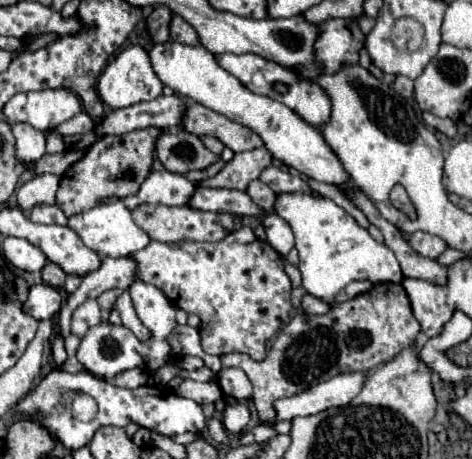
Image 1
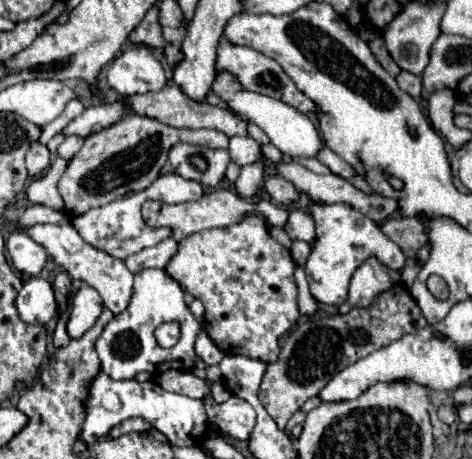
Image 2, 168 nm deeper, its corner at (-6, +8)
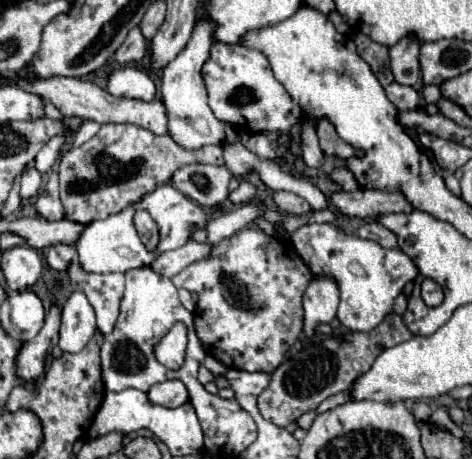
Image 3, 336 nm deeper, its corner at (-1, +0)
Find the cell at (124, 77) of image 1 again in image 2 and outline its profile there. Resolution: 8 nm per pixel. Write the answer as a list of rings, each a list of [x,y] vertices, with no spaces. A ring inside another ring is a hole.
[[[133,46],[113,60],[107,74],[109,86],[123,96],[157,92],[165,86],[165,70],[147,46]]]

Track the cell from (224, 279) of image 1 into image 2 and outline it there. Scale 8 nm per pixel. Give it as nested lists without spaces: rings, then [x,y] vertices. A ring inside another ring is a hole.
[[[249,212],[233,226],[191,234],[183,242],[179,242],[179,252],[173,256],[165,270],[183,286],[183,290],[189,290],[203,302],[207,310],[207,315],[203,318],[204,329],[219,350],[225,350],[225,354],[241,354],[263,362],[277,360],[279,338],[297,324],[301,314],[297,308],[297,284],[293,278],[295,262],[291,258],[291,252],[271,238],[265,218]]]

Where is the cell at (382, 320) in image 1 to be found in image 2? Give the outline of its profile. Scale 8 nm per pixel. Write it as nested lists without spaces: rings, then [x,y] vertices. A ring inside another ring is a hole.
[[[401,284],[379,294],[369,308],[353,308],[349,314],[331,316],[317,322],[301,322],[283,342],[279,360],[267,364],[259,388],[259,400],[269,416],[277,422],[279,430],[285,430],[289,418],[313,396],[317,396],[323,384],[339,374],[345,366],[369,356],[371,352],[399,340],[405,334],[419,332],[427,326],[419,306],[411,298],[409,290]]]

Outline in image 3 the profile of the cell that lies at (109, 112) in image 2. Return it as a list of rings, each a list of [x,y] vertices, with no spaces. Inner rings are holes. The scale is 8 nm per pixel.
[[[64,128],[62,134],[50,138],[50,140],[44,144],[44,148],[38,152],[36,164],[34,164],[40,172],[46,172],[46,170],[50,170],[50,168],[56,164],[60,152],[62,152],[62,146],[64,146],[64,142],[68,140],[68,136],[70,136],[72,132],[74,132],[72,128]]]

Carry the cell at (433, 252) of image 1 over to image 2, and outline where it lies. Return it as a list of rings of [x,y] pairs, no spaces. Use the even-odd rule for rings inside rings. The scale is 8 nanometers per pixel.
[[[407,216],[389,218],[389,220],[383,220],[383,224],[379,224],[379,228],[403,252],[415,252],[421,246],[429,244],[427,232],[425,232],[423,224],[417,218],[407,218]]]

